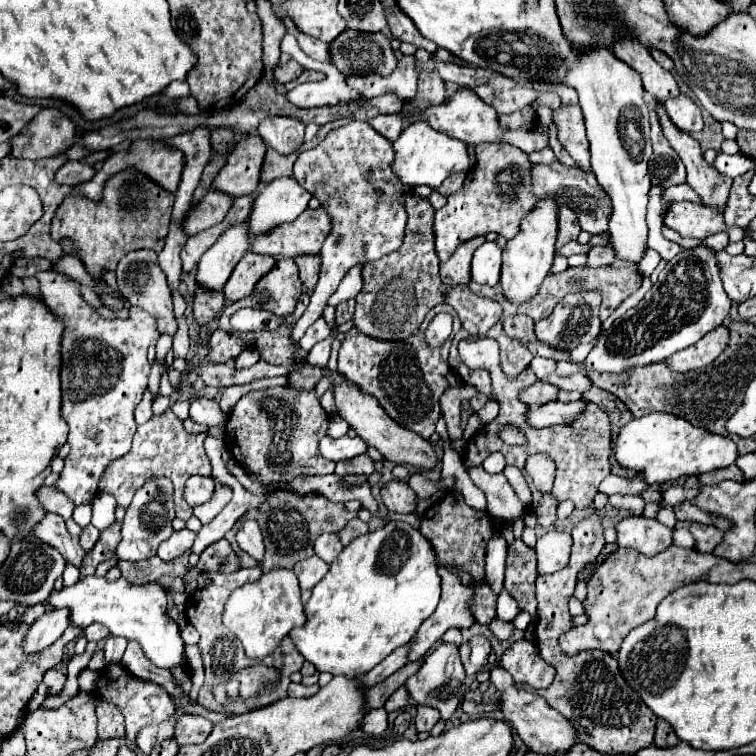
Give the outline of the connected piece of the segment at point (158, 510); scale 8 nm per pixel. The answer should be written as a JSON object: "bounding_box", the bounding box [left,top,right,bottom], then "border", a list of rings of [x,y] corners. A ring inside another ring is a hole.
{"bounding_box":[117,479,173,561],"border":[[[155,479],[153,483],[145,483],[145,487],[135,493],[131,505],[127,507],[121,527],[121,543],[117,545],[117,557],[127,561],[143,561],[157,555],[159,543],[169,539],[169,535],[173,533],[173,517],[173,485],[169,483],[169,479]]]}

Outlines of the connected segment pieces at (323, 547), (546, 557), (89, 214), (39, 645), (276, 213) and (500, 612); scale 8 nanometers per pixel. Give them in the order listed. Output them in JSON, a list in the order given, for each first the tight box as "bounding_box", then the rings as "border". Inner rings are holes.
[{"bounding_box":[315,533,343,563],"border":[[[323,533],[323,535],[319,535],[317,539],[315,539],[315,555],[317,557],[321,557],[323,561],[327,561],[327,563],[331,563],[339,553],[341,553],[341,549],[343,549],[343,545],[341,545],[341,541],[337,539],[337,535],[333,535],[333,533]]]},{"bounding_box":[535,531,573,575],"border":[[[549,531],[543,537],[537,539],[535,553],[537,553],[537,573],[539,575],[549,575],[565,567],[569,561],[569,547],[573,539],[569,533],[559,533],[559,531]]]},{"bounding_box":[51,167,173,277],"border":[[[127,167],[105,181],[101,201],[87,199],[79,193],[69,195],[55,211],[51,237],[55,241],[63,237],[73,239],[87,271],[93,277],[101,277],[103,269],[115,269],[119,259],[133,249],[155,249],[155,253],[161,253],[167,239],[173,201],[173,193],[145,173],[139,173],[135,167]]]},{"bounding_box":[25,607,69,653],"border":[[[65,607],[57,611],[55,609],[47,611],[31,625],[29,633],[25,635],[25,649],[29,653],[45,649],[67,629],[67,625],[69,625],[69,611]]]},{"bounding_box":[251,177,311,235],"border":[[[279,177],[259,191],[251,211],[251,235],[265,233],[277,223],[297,219],[309,205],[311,193],[305,191],[297,179]]]},{"bounding_box":[497,589,519,621],"border":[[[503,589],[499,599],[497,599],[497,617],[501,621],[513,621],[513,617],[519,613],[519,607],[515,603],[515,599]]]}]

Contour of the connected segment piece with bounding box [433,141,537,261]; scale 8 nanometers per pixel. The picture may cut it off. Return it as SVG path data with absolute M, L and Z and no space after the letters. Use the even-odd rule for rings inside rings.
M497 141L475 145L475 157L477 163L467 173L463 189L449 195L445 207L435 211L435 249L441 261L447 261L459 243L477 235L487 235L493 231L505 239L513 239L513 235L519 233L525 215L529 215L537 205L531 185L531 161L527 153L509 143Z

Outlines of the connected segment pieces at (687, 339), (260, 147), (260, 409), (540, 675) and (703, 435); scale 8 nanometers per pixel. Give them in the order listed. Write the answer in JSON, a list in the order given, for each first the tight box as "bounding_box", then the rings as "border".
[{"bounding_box":[557,245,731,377],"border":[[[707,245],[685,249],[667,261],[665,271],[659,273],[657,283],[645,293],[637,307],[621,315],[591,349],[585,361],[559,361],[557,375],[569,377],[573,373],[625,373],[635,367],[663,363],[669,355],[693,345],[701,335],[721,325],[731,309],[731,299],[725,295],[721,283],[721,269],[717,251]]]},{"bounding_box":[213,133,267,197],"border":[[[259,133],[241,135],[239,141],[229,151],[227,163],[215,177],[213,187],[229,193],[231,197],[255,193],[261,185],[265,151],[267,151],[267,145]]]},{"bounding_box":[225,389,335,481],"border":[[[265,389],[243,395],[229,419],[225,445],[245,471],[261,481],[287,481],[295,475],[323,475],[333,473],[335,463],[321,457],[317,443],[329,425],[329,415],[319,405],[315,391],[293,389]]]},{"bounding_box":[499,637,555,689],"border":[[[525,637],[515,641],[503,655],[499,665],[507,669],[517,683],[527,683],[533,689],[545,689],[551,685],[555,671],[539,655],[537,647]]]},{"bounding_box":[613,413,739,485],"border":[[[649,413],[645,417],[629,421],[619,431],[617,445],[613,445],[613,455],[623,467],[643,471],[649,485],[657,481],[675,481],[677,477],[715,471],[735,463],[739,457],[737,445],[729,437],[711,433],[679,415],[669,413]]]}]

